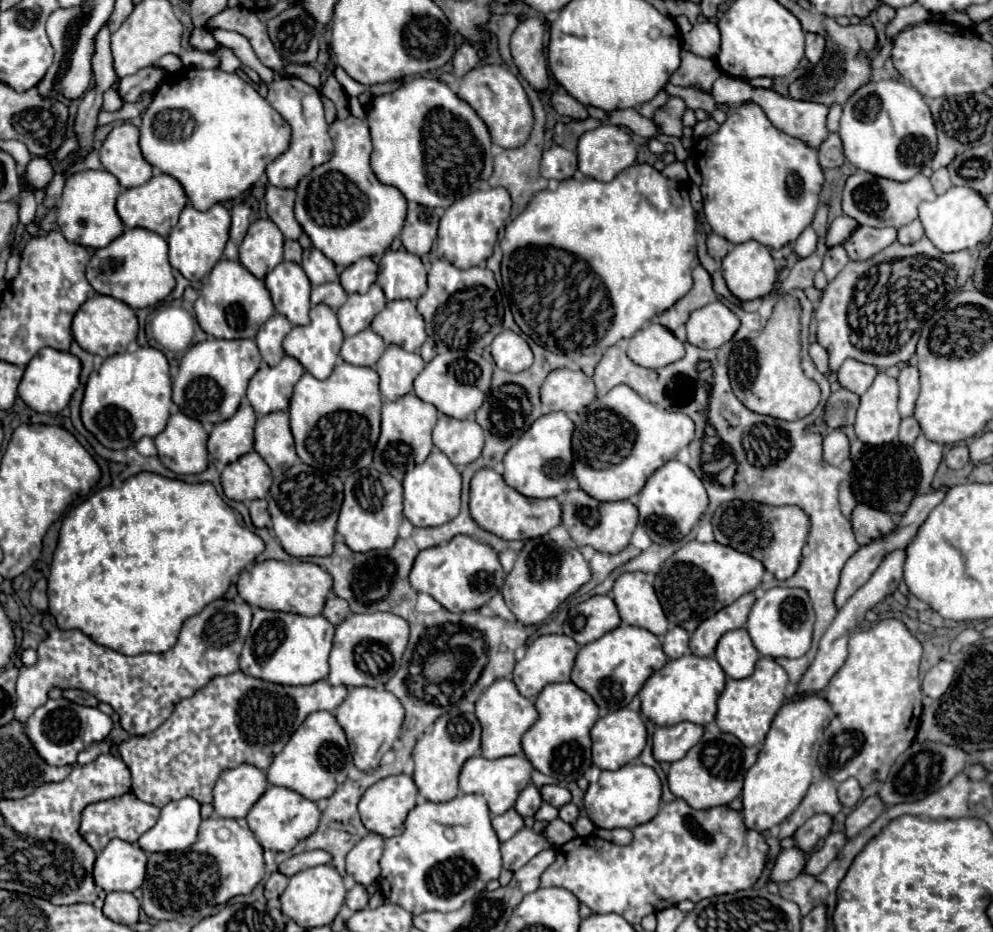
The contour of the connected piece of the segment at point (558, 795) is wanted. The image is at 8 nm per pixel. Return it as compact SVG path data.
M543 786L541 788L541 796L543 796L543 800L547 804L551 804L555 808L561 808L567 802L571 802L571 792L565 786Z

